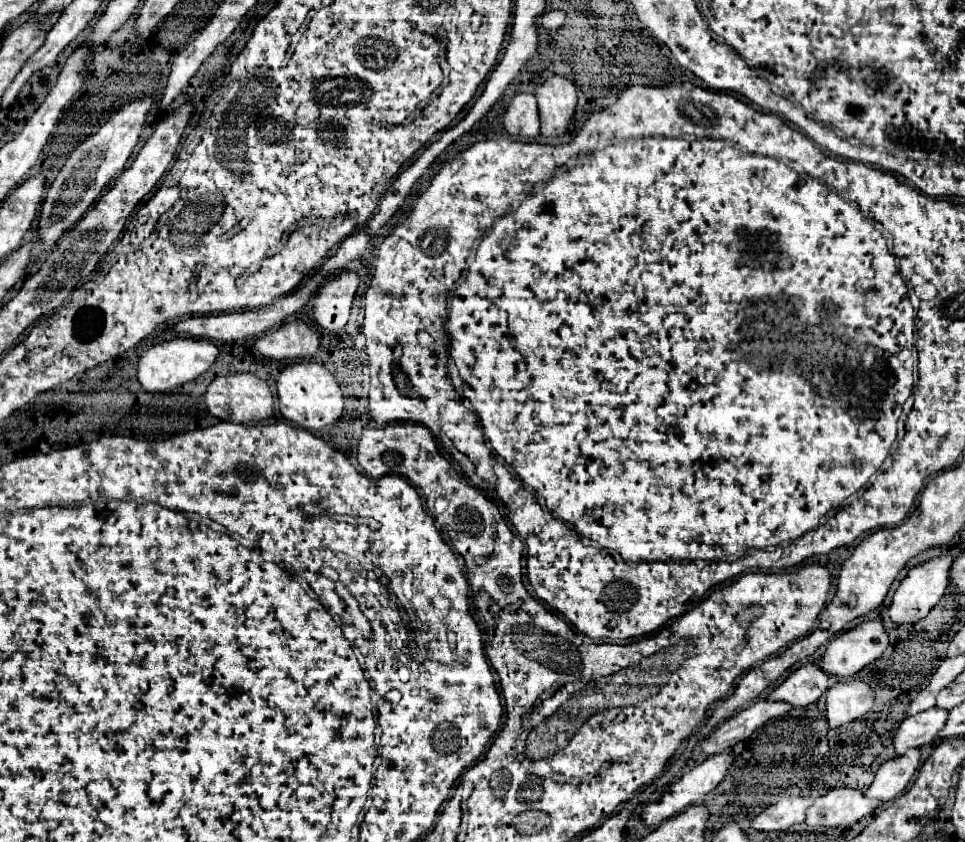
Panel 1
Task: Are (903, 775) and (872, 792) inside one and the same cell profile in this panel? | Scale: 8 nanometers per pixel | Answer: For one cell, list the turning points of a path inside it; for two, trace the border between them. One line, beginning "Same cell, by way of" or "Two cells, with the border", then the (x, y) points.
Same cell, by way of (889, 785)

